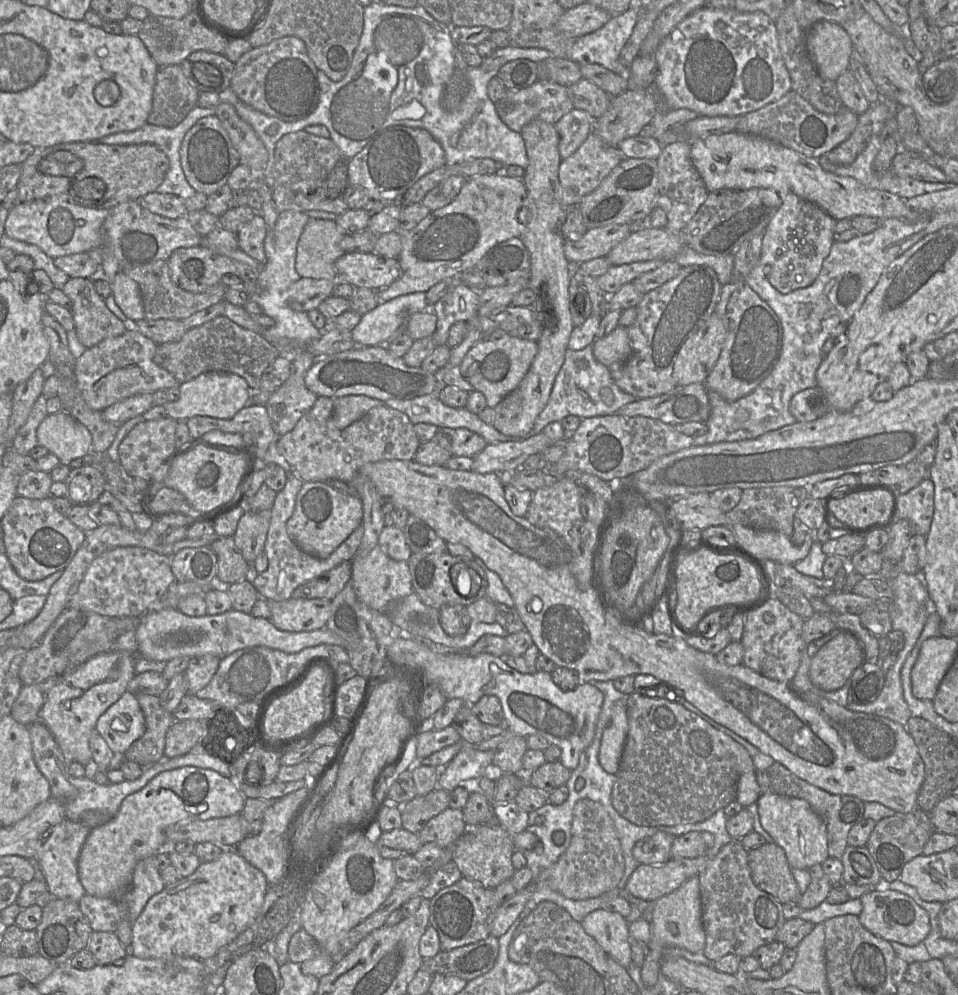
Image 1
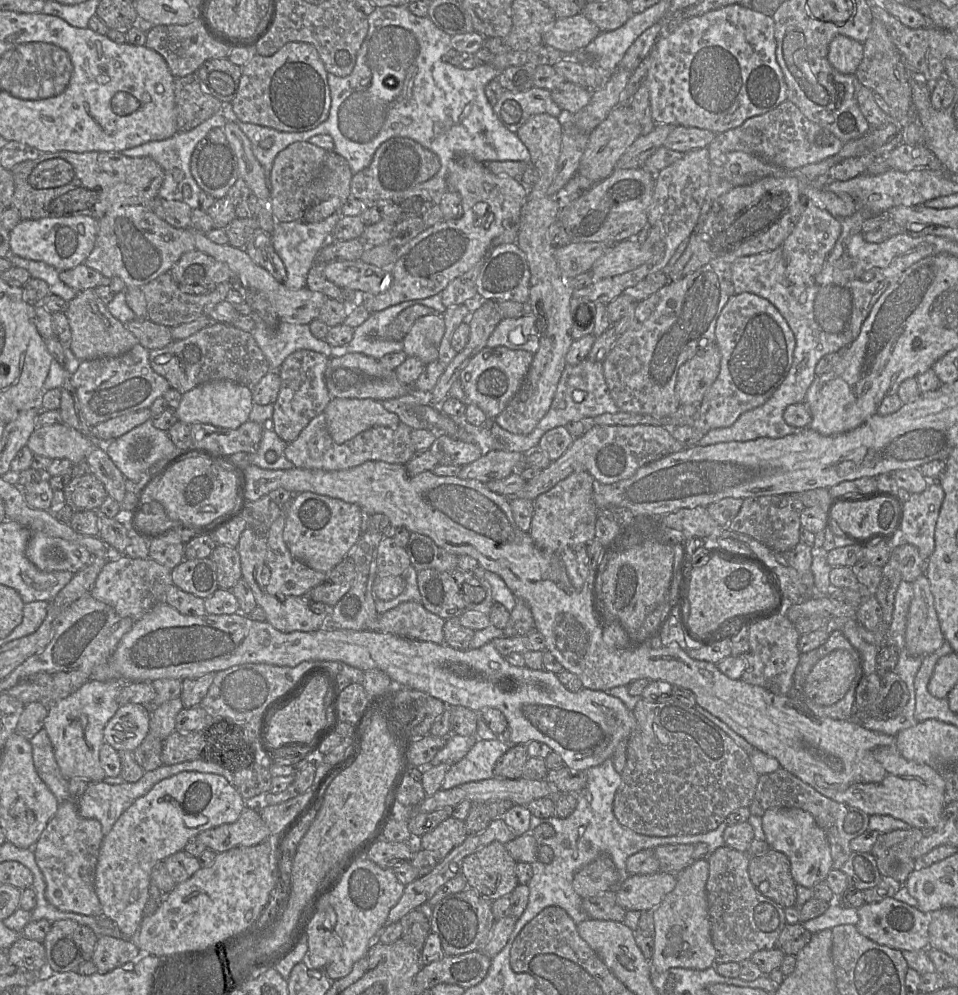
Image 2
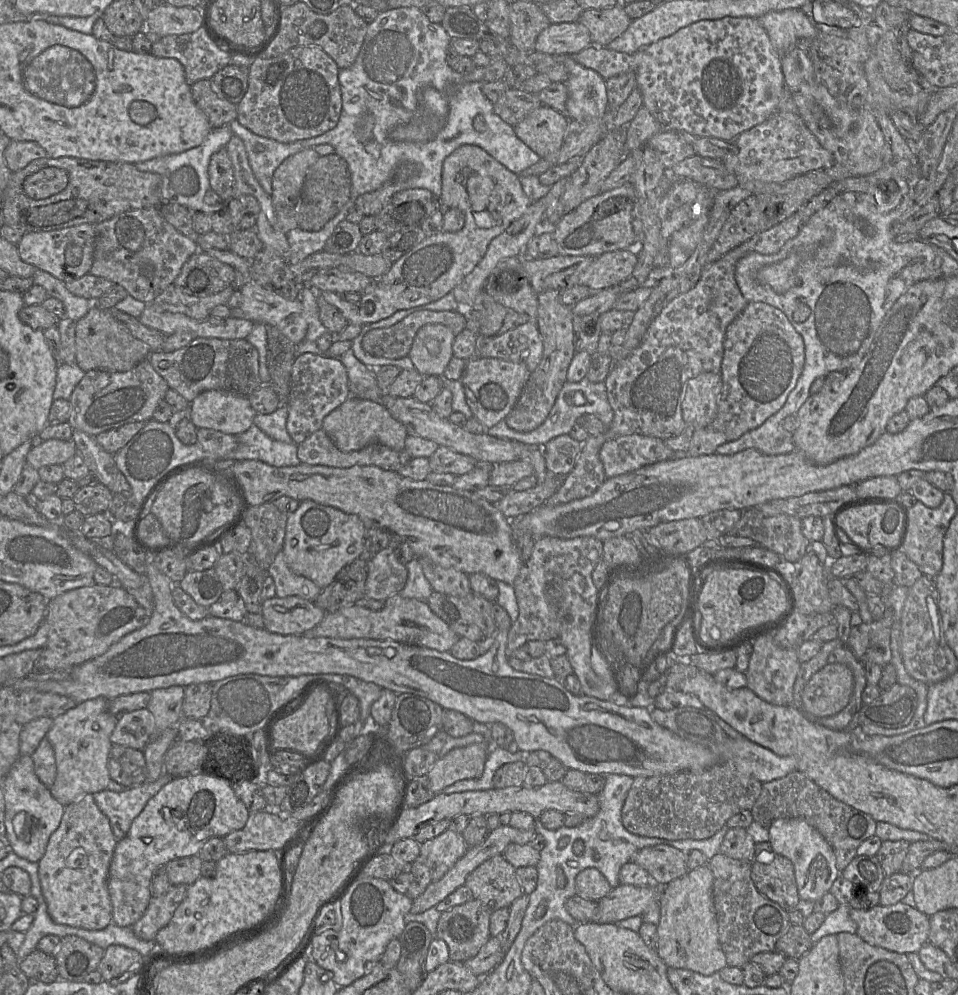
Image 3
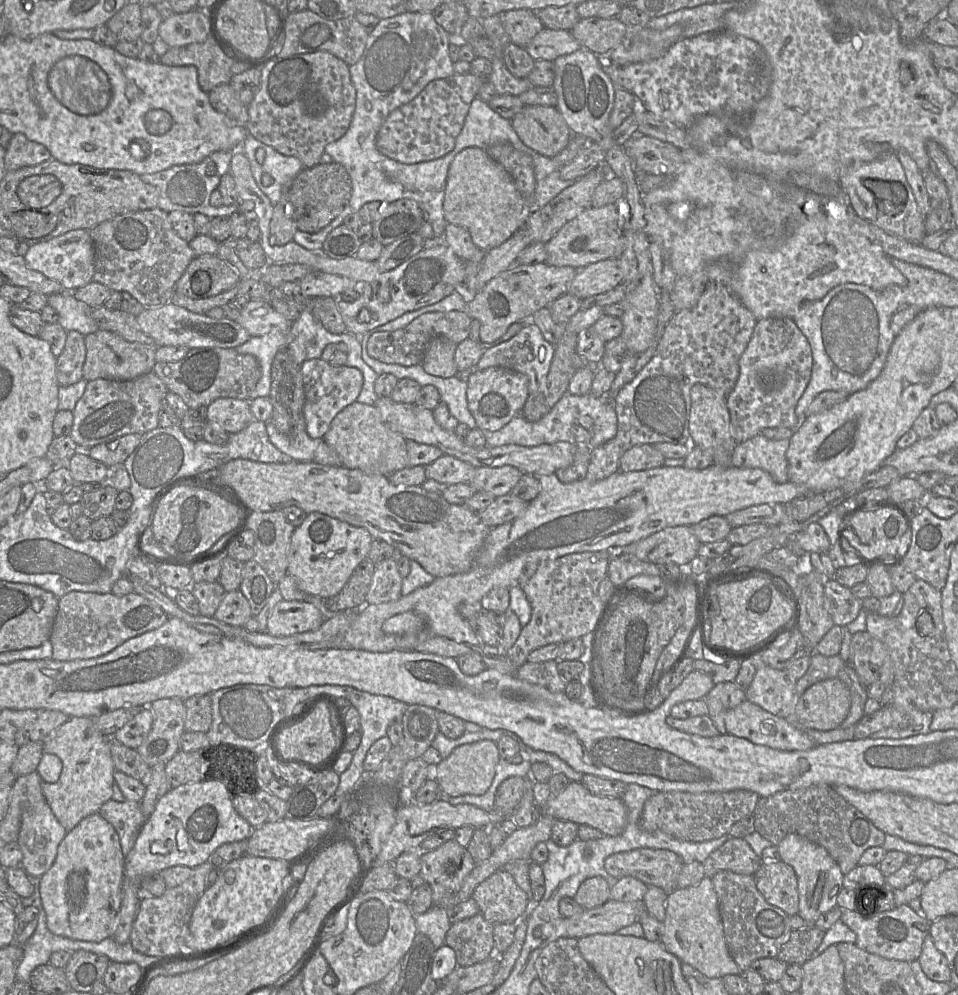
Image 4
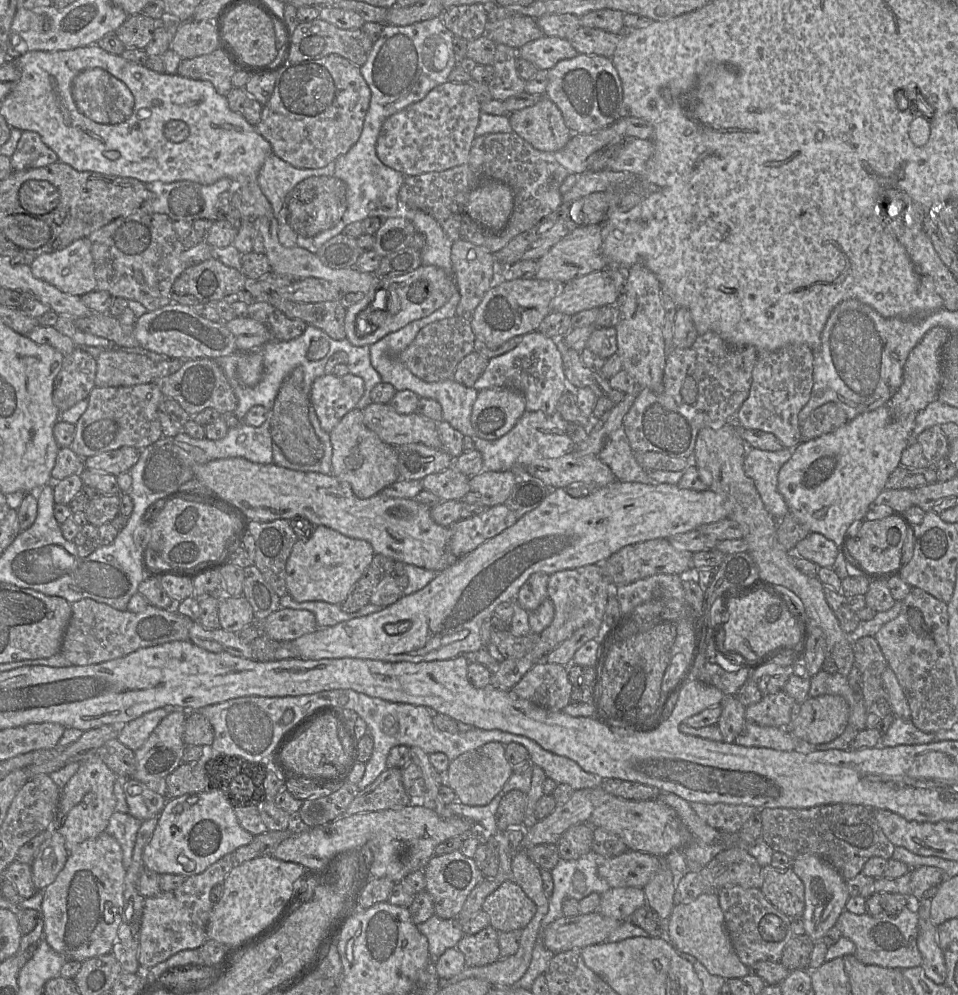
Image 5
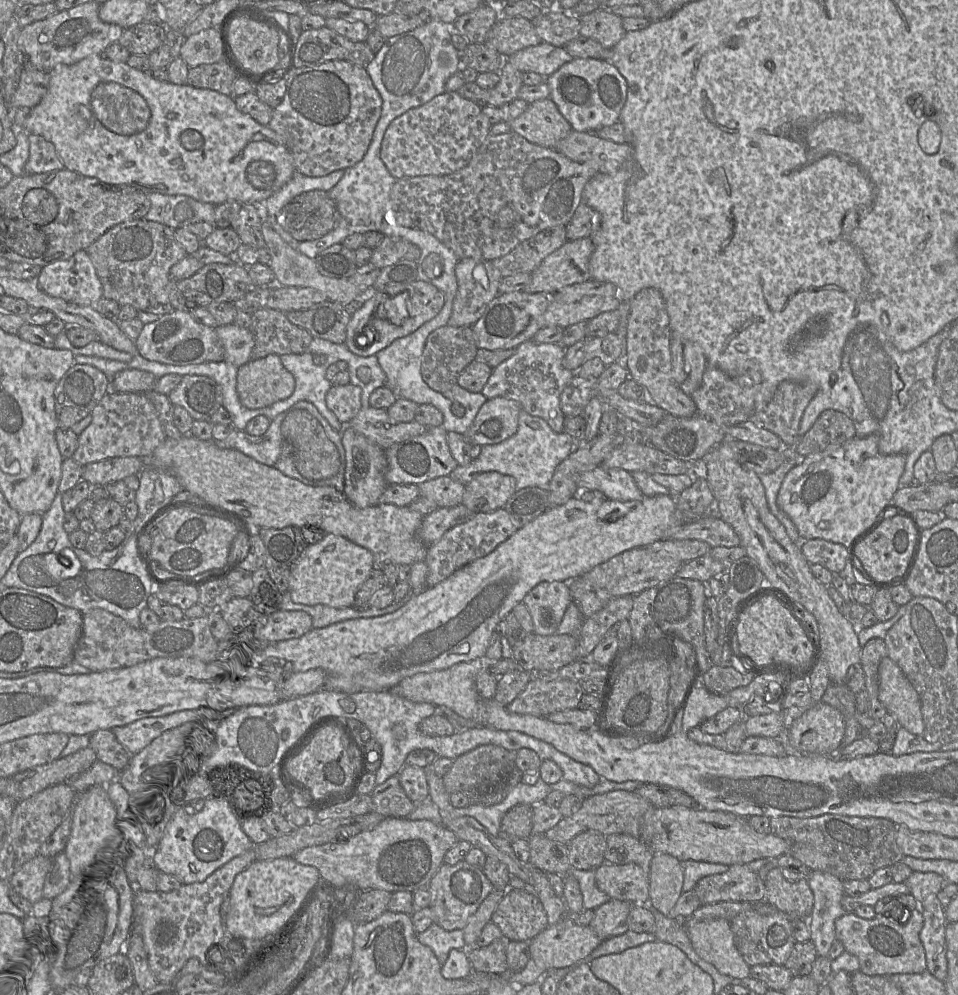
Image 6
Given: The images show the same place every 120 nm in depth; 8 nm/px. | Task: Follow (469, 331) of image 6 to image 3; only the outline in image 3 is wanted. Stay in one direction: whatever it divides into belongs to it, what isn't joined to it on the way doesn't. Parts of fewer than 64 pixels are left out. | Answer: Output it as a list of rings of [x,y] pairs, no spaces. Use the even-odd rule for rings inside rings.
[[[415,311],[388,328],[369,331],[362,339],[362,348],[375,357],[407,357],[418,330],[427,324],[442,324],[457,335],[466,328],[467,319],[457,311]]]

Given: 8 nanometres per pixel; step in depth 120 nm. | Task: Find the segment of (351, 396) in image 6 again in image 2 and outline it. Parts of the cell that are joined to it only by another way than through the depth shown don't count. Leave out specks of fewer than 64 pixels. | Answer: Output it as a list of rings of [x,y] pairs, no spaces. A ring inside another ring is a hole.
[[[298,350],[290,354],[281,367],[281,387],[273,404],[272,429],[285,442],[294,441],[309,422],[323,413],[331,396],[325,382],[329,358],[312,350]]]

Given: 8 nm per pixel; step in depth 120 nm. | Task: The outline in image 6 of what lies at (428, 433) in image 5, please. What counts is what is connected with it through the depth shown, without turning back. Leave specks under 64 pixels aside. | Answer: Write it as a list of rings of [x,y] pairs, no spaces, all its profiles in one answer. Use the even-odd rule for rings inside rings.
[[[371,406],[361,407],[359,413],[347,425],[383,449],[428,430],[416,420],[406,423],[392,422],[386,409]]]

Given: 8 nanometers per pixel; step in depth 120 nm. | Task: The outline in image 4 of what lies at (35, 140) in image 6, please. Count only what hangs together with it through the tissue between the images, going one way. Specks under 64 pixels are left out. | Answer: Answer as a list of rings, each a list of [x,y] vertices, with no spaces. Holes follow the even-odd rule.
[[[13,134],[5,154],[5,166],[8,171],[22,167],[35,166],[47,160],[52,155],[41,143],[29,140],[24,134]]]

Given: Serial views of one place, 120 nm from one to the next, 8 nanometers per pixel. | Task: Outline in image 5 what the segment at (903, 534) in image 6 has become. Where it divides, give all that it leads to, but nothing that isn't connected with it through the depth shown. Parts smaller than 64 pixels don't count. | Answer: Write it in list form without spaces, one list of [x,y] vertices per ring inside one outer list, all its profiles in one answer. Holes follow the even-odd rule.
[[[897,512],[881,519],[869,519],[856,534],[847,536],[846,548],[870,578],[891,573],[900,567],[903,560],[903,546],[909,529],[902,514]]]

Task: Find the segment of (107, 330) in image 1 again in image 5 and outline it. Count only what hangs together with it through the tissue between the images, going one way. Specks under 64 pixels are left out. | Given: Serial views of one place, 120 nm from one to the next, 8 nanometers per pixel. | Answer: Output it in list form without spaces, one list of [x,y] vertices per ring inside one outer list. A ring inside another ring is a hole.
[[[104,349],[96,364],[95,387],[134,386],[155,380],[156,363],[144,355]]]

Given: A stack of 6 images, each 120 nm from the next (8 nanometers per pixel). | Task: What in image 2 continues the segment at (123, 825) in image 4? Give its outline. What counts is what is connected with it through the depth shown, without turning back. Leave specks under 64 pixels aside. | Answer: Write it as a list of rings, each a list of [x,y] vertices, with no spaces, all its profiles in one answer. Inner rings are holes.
[[[203,759],[181,762],[173,765],[161,765],[160,767],[146,771],[142,778],[134,783],[123,783],[111,785],[104,781],[89,782],[84,794],[77,800],[79,814],[84,818],[96,819],[102,825],[104,835],[108,834],[119,817],[140,797],[146,795],[158,782],[184,771],[197,771],[205,773],[215,773],[225,777],[234,785],[234,772],[223,768],[222,766],[207,762]]]

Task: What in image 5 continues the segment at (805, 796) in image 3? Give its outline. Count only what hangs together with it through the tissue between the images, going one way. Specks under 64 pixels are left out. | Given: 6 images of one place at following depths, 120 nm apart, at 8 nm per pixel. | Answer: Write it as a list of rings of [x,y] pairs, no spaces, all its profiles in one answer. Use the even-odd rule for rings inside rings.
[[[828,804],[805,809],[794,808],[764,808],[759,810],[762,819],[762,835],[772,850],[781,852],[795,859],[802,854],[816,855],[830,863],[846,880],[850,880],[862,873],[864,864],[872,857],[878,856],[887,861],[893,857],[895,846],[885,836],[879,827],[873,809],[855,804]]]

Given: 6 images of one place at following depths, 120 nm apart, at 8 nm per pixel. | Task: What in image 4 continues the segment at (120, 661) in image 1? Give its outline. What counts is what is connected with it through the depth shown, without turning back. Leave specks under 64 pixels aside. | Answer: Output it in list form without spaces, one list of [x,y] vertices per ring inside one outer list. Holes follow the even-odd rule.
[[[69,717],[43,742],[43,752],[54,754],[62,761],[59,780],[55,783],[42,781],[41,788],[56,819],[68,832],[85,817],[99,813],[101,806],[113,798],[116,768],[109,738],[96,727],[95,718]]]

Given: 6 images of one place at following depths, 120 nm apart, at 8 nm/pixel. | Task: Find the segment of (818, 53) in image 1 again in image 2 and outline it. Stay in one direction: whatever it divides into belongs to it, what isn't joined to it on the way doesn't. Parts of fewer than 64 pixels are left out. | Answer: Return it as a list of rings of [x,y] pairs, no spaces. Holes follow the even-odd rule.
[[[837,35],[829,44],[828,61],[842,74],[854,74],[863,59],[863,44],[844,35]]]

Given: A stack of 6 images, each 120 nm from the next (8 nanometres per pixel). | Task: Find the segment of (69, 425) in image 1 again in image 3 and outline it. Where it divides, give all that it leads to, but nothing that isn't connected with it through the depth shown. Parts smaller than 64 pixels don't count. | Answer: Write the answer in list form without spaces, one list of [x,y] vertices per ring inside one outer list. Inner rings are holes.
[[[60,439],[38,440],[30,449],[26,463],[38,470],[47,465],[62,465],[76,454],[76,445],[72,439],[68,441]]]

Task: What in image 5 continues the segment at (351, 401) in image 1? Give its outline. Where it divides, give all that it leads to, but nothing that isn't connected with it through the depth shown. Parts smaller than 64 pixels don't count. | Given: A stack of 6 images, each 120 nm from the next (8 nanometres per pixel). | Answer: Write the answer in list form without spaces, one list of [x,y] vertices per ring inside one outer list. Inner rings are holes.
[[[363,410],[349,411],[329,433],[332,444],[332,474],[348,483],[354,494],[362,499],[379,494],[399,479],[396,447],[383,442],[364,424]]]

